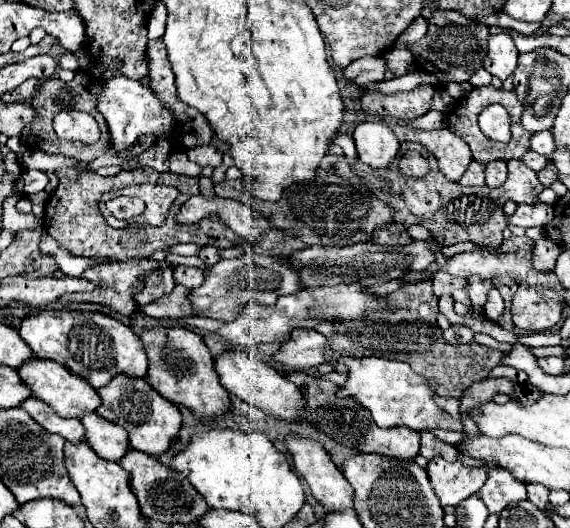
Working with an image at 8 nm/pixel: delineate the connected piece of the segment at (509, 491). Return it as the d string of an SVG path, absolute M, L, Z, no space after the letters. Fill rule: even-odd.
M458 452L460 460L466 464L466 466L476 466L476 468L488 468L486 472L486 482L484 486L480 488L482 492L482 500L488 508L488 512L502 512L506 506L514 504L514 502L520 502L520 500L526 500L528 498L528 492L526 492L526 484L518 478L514 478L514 474L506 468L500 468L500 466L494 466L494 464L488 464L484 460L476 460L476 458L470 458L462 452Z

